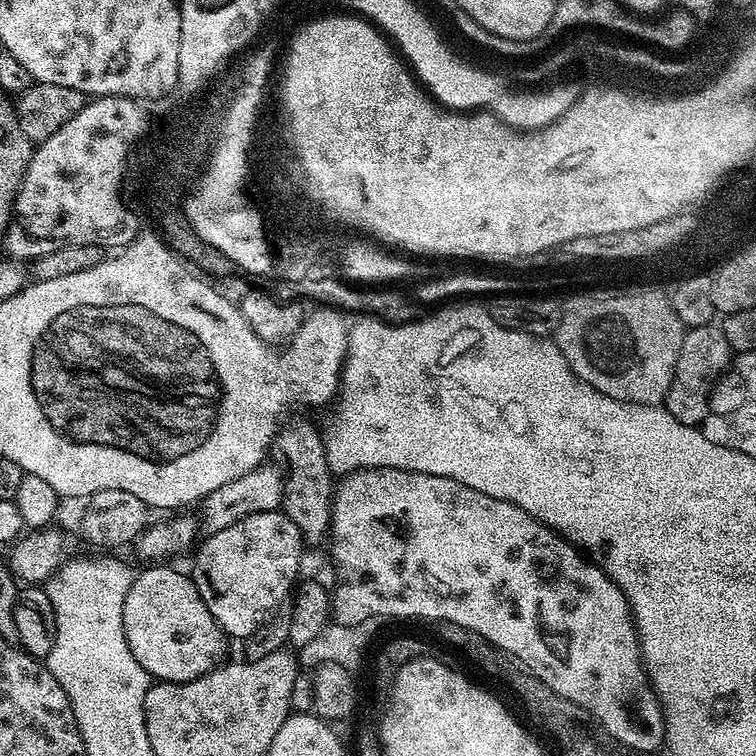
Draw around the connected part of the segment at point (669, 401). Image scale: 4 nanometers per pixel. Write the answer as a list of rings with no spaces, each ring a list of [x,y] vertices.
[[[719,323],[703,324],[697,328],[688,328],[684,334],[682,350],[678,350],[678,362],[674,366],[674,378],[670,382],[670,390],[664,396],[663,407],[668,409],[678,422],[682,422],[691,428],[703,425],[704,419],[710,415],[712,404],[712,391],[720,380],[720,375],[733,363],[734,353],[730,342],[726,340],[726,334],[720,329]]]

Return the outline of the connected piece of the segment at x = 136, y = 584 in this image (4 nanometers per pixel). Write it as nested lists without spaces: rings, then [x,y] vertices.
[[[176,566],[145,567],[148,569],[137,580],[135,577],[129,583],[126,602],[122,606],[122,626],[134,658],[138,658],[138,662],[148,672],[149,677],[160,682],[169,680],[181,684],[206,674],[225,659],[226,637],[218,626],[214,614],[206,610],[206,602],[202,602],[202,594],[198,594],[196,589],[196,581],[187,571],[179,572],[172,567]]]

